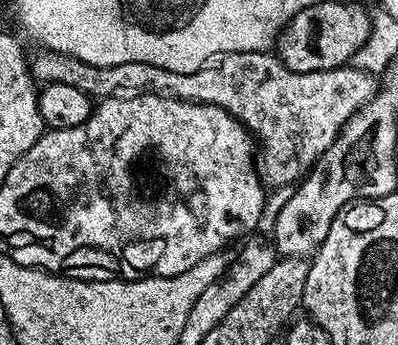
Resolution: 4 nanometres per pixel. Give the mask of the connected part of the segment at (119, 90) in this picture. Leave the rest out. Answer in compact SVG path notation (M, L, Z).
M40 51L37 57L33 56L30 61L32 76L40 83L66 83L66 87L78 87L78 91L82 91L86 96L93 99L103 99L106 97L139 97L142 93L163 93L165 97L177 97L179 101L196 101L200 105L217 105L222 107L230 115L234 115L248 129L249 133L258 138L258 145L264 148L264 154L259 154L258 157L258 172L260 174L260 184L267 187L269 190L280 189L283 185L292 187L301 179L308 176L308 170L318 160L323 153L328 150L330 143L334 143L334 139L342 131L342 127L350 119L350 115L354 115L361 107L376 94L378 81L371 73L367 73L364 69L355 67L345 67L343 69L331 69L330 71L310 71L303 73L302 71L290 71L290 67L286 67L279 56L273 55L271 52L263 53L226 53L215 58L214 63L209 63L204 68L194 71L193 73L179 73L178 71L166 71L162 67L154 67L154 63L118 63L110 67L102 67L99 69L97 65L90 63L82 63L73 57L67 57L65 53L54 53L51 51Z

